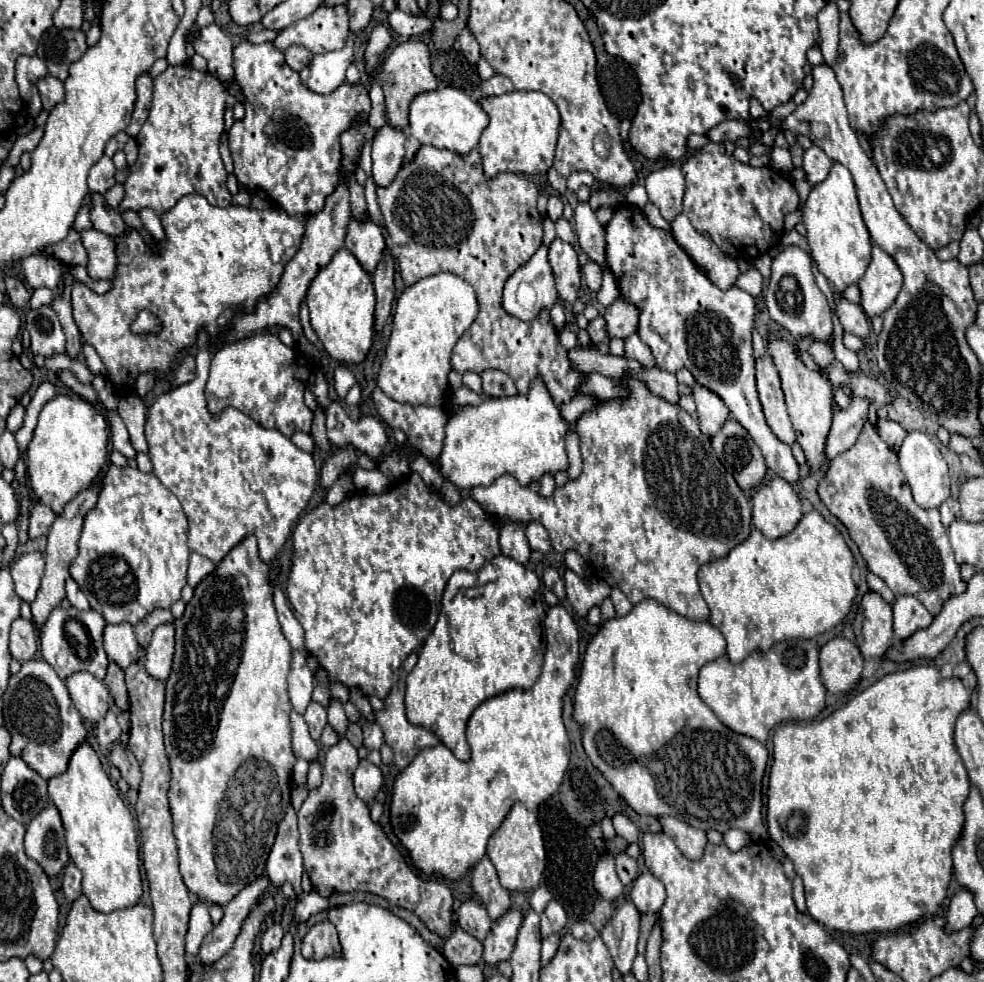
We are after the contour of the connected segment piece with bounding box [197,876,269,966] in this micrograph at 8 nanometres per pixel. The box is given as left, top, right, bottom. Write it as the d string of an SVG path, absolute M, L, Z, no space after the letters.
M259 876L255 882L251 882L249 886L245 886L223 910L223 918L221 922L207 934L201 952L197 956L199 964L209 966L213 962L217 962L235 942L243 920L249 916L251 908L257 904L257 900L265 894L269 886L269 878L267 876Z

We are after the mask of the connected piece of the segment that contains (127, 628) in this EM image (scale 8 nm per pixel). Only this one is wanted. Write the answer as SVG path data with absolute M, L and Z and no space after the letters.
M129 622L107 624L103 632L103 646L107 658L119 664L123 670L127 670L129 664L139 660L139 644L135 640L135 632Z

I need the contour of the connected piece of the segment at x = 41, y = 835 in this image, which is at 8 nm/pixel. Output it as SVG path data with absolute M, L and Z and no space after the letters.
M49 804L29 822L25 834L25 852L43 868L49 878L57 876L67 866L69 854L63 824L59 810L53 804Z

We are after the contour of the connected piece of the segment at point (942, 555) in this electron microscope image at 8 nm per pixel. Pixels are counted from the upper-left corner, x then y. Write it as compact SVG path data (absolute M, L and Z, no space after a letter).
M869 420L863 424L857 442L829 462L817 494L829 512L847 528L863 560L867 560L869 570L879 576L895 596L911 594L931 614L939 614L949 596L965 590L947 530L939 520L939 510L925 510L913 502L897 454L879 438Z

